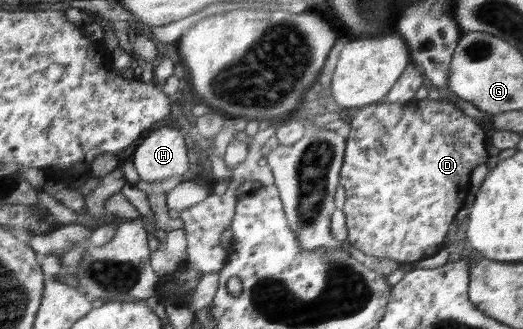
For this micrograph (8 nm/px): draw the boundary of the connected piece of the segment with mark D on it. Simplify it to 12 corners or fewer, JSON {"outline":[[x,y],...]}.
{"outline":[[446,100],[350,121],[348,241],[411,264],[461,210],[485,130]]}

